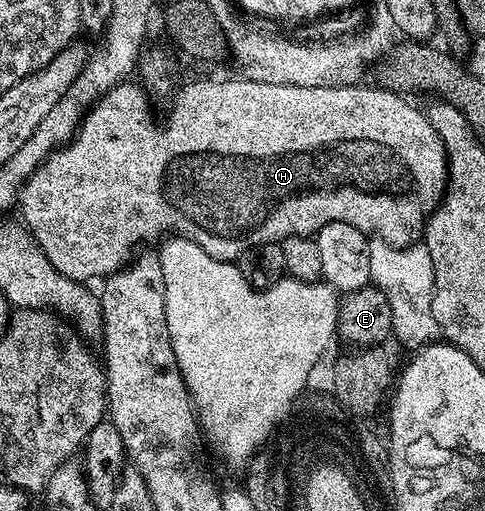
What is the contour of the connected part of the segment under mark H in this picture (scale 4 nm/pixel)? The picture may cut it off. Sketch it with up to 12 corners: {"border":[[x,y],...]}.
{"border":[[386,86],[108,90],[22,187],[64,278],[212,258],[446,195]]}

